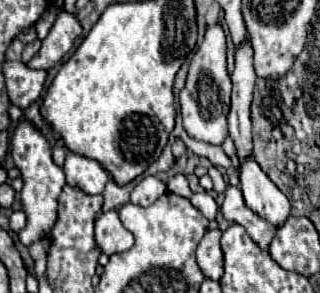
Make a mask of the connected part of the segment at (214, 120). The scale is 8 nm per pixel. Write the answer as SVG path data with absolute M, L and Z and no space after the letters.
M214 25L208 27L200 49L190 63L186 87L180 91L180 111L186 133L198 141L222 145L228 133L226 115L230 111L230 93L232 83L226 71L226 35L220 25Z

